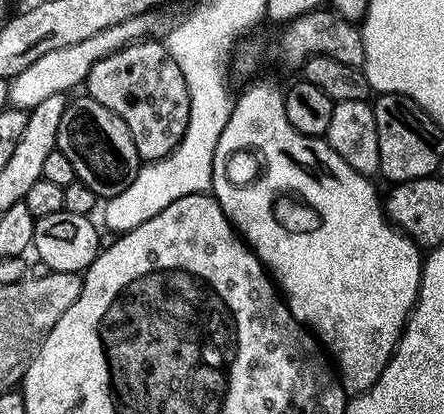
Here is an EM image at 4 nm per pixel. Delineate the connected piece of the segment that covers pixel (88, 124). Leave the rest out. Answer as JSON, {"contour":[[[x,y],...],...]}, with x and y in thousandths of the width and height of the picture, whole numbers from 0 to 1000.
{"contour":[[[203,234],[185,237],[164,244],[160,239],[149,251],[135,309],[128,312],[126,357],[137,370],[146,370],[146,379],[155,379],[169,411],[171,435],[200,447],[200,457],[209,457],[209,466],[225,483],[239,486],[273,466],[300,437],[306,413],[318,401],[318,386],[291,316],[291,302],[282,302],[277,285],[236,254],[227,254],[227,244]]]}

